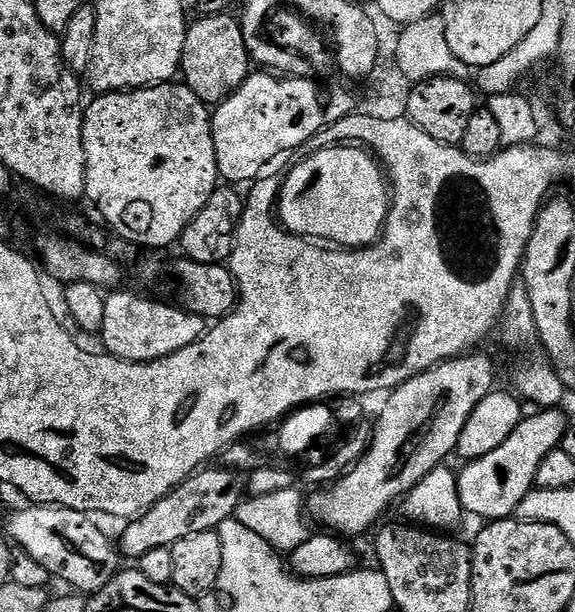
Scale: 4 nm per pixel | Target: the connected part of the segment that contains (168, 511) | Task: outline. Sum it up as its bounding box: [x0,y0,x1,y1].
[119,466,243,561]

